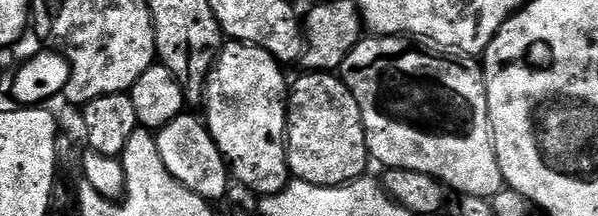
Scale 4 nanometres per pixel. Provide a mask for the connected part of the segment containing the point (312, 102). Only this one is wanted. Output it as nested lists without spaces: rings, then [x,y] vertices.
[[[332,72],[304,74],[297,82],[292,82],[287,93],[287,152],[289,155],[289,171],[296,180],[306,181],[312,185],[332,187],[347,185],[366,176],[365,168],[371,165],[363,119],[359,111],[359,103],[353,92],[345,86],[340,76]]]

